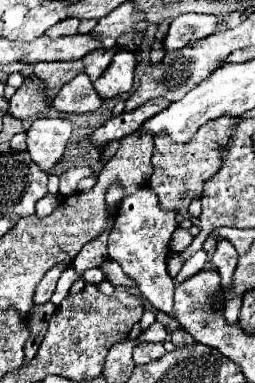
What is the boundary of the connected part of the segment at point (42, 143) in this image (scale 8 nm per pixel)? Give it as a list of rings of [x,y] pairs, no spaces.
[[[35,118],[27,130],[27,152],[31,160],[43,170],[49,170],[61,160],[71,132],[73,124],[65,118]]]

